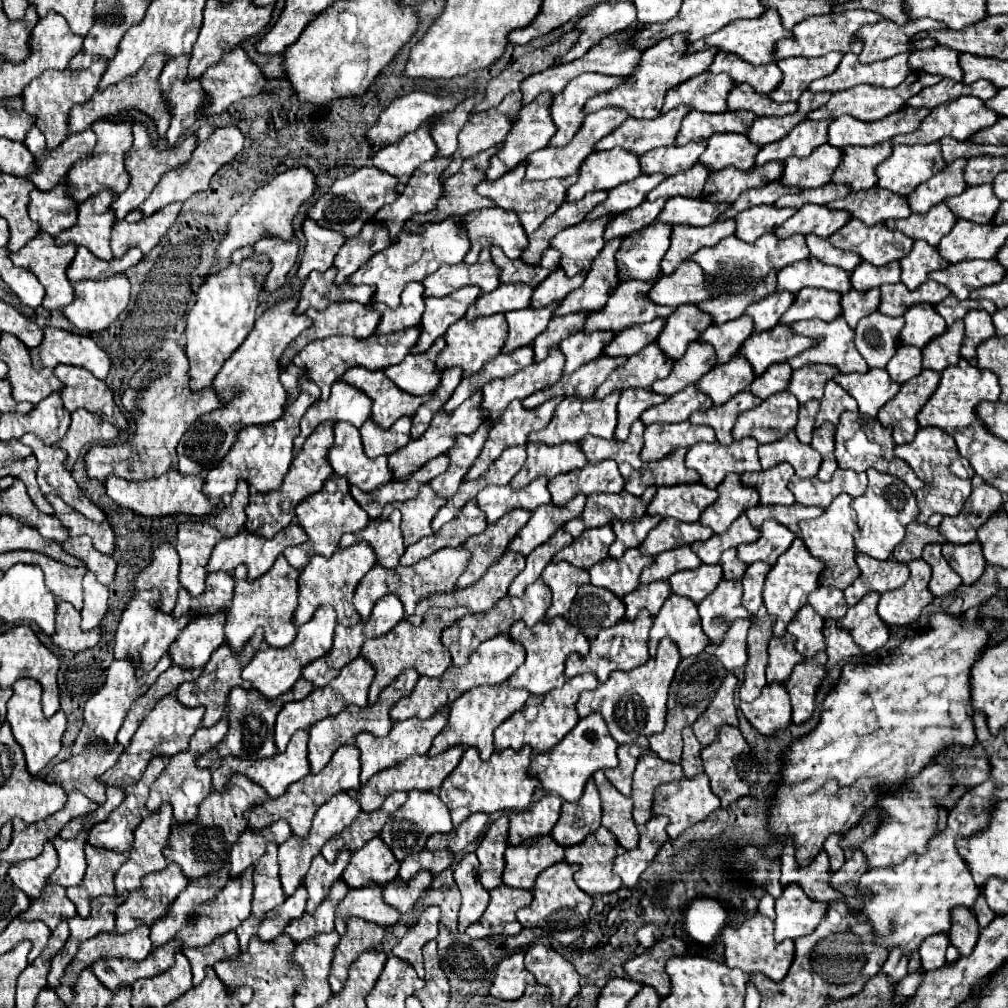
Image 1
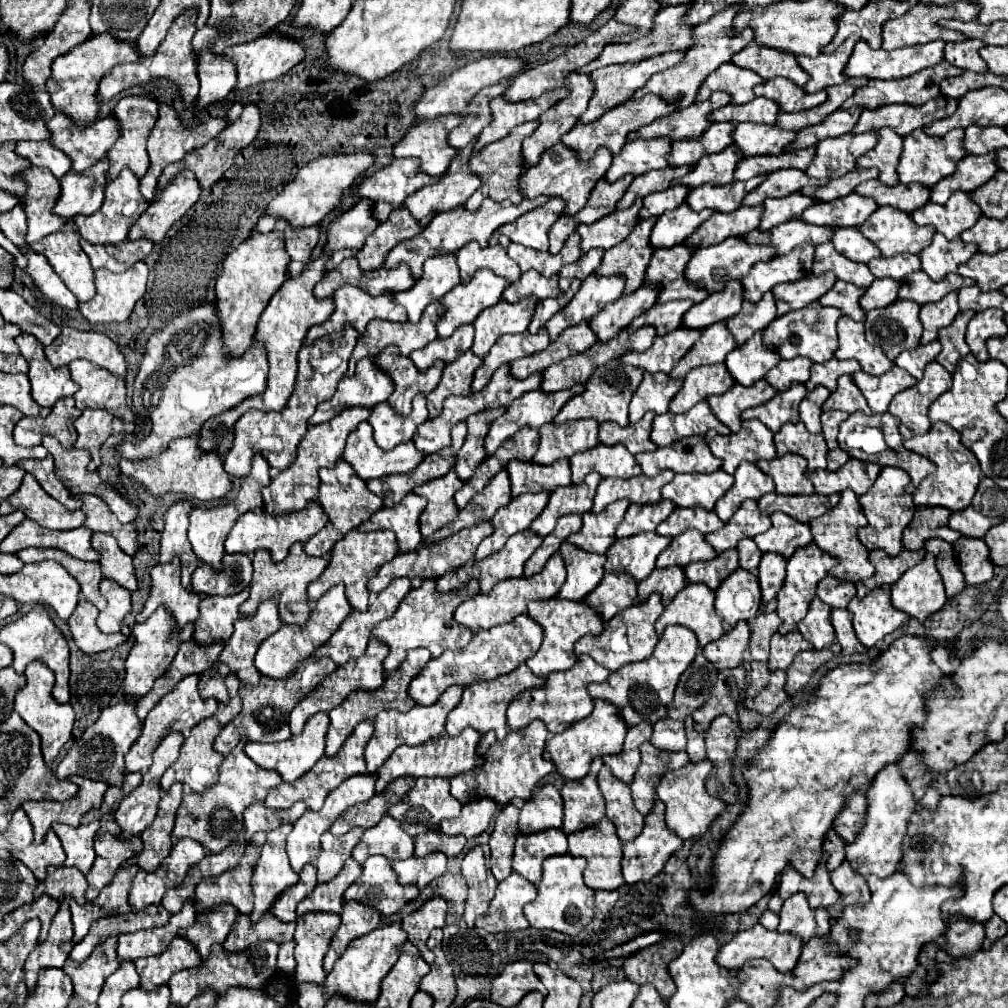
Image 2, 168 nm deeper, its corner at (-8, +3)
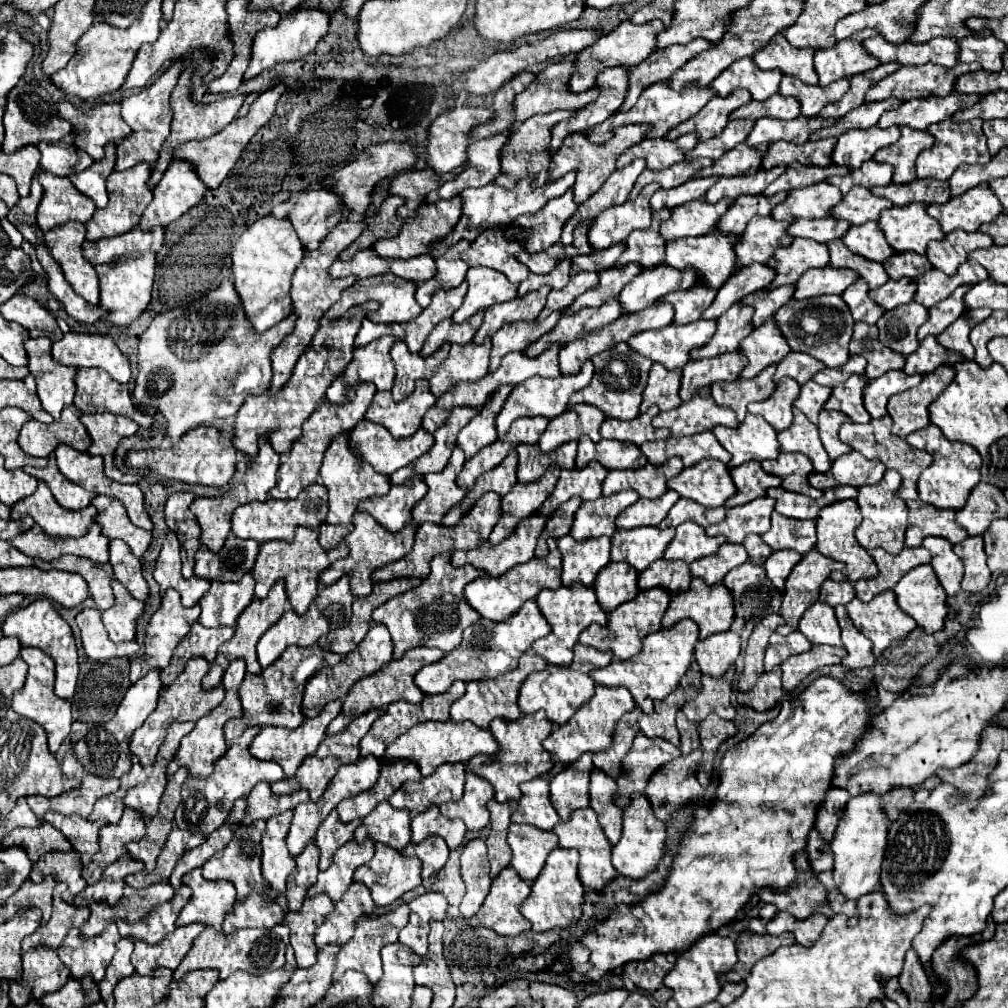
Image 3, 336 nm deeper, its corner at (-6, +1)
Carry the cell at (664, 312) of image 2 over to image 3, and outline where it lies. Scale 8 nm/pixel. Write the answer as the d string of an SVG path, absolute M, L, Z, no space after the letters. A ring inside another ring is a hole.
M693 285L691 289L669 293L661 301L671 303L675 307L675 321L673 323L685 325L685 323L701 319L703 309L707 309L713 303L715 295L717 295L715 289L709 289L703 285Z

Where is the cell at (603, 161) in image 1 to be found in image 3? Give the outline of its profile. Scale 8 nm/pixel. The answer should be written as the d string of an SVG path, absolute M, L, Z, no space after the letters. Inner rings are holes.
M687 133L675 141L671 139L647 139L643 141L643 145L635 145L631 149L627 149L627 153L623 153L623 157L619 157L617 167L625 167L627 163L631 163L637 157L643 157L647 161L647 169L667 169L675 163L681 163L685 159L685 153L695 149L695 145L699 143L699 135L697 133Z

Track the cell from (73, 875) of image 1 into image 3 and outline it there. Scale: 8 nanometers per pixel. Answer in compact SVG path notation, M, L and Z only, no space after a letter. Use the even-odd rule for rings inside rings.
M47 813L45 821L67 835L67 839L73 843L73 849L77 849L81 853L83 865L91 863L91 857L99 849L99 843L97 843L99 829L107 821L89 821L89 819L83 819L79 815L67 817L67 815L59 815L59 813Z

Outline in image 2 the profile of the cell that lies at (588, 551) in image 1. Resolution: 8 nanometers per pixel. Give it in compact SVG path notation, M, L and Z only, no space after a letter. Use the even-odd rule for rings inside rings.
M623 499L623 501L611 503L605 511L601 511L601 515L583 513L581 531L575 535L569 535L567 543L575 545L583 551L603 555L615 543L615 531L621 525L627 507L629 507L629 503L625 503L625 499Z

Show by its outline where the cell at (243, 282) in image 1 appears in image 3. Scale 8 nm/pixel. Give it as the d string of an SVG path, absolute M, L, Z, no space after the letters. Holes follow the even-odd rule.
M265 215L257 219L239 237L231 253L235 289L243 301L243 309L249 321L255 325L259 333L277 325L293 311L293 303L289 297L291 277L297 265L303 261L303 255L305 255L305 245L299 241L289 219L277 219L273 215Z

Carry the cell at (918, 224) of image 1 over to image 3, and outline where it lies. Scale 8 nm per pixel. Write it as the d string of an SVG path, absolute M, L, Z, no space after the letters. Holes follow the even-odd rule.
M989 183L977 185L975 189L969 189L967 193L953 197L945 205L929 205L929 215L939 221L945 233L951 233L955 229L963 229L969 233L977 231L983 223L989 223L997 215L1001 215L1001 211L1003 205L991 191Z

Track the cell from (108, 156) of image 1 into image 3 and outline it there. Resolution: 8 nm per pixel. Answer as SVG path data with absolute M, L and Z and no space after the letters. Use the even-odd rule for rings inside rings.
M175 61L151 87L143 89L143 91L137 93L137 95L127 97L127 99L121 103L121 107L123 107L121 115L123 115L125 123L133 129L133 133L131 133L129 137L125 137L125 139L117 145L117 165L115 165L117 171L119 171L119 169L125 171L125 169L129 169L129 167L133 167L133 165L137 165L137 163L151 163L151 165L153 165L153 163L157 161L159 149L163 147L165 139L167 139L169 133L171 133L171 127L169 127L169 125L171 125L171 119L173 119L173 113L171 113L169 97L171 97L171 91L175 89L177 79L179 79L179 75L183 73L183 69L185 69L183 61Z

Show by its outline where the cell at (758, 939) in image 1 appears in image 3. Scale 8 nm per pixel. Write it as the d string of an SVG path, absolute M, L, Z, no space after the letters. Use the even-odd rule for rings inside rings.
M743 933L739 937L739 963L735 967L735 971L741 971L743 975L749 973L749 969L763 959L765 955L771 955L777 947L781 945L789 945L795 943L795 939L791 937L791 933L783 933L781 937L771 937L771 935L751 935L751 933Z

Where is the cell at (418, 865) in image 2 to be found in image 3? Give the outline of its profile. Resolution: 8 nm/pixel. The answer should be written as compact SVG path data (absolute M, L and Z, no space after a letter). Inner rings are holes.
M431 835L431 837L427 837L427 841L409 843L401 853L405 853L407 857L417 855L423 861L423 873L421 873L421 877L429 879L433 873L437 873L445 865L445 861L449 857L449 847L443 841L443 837Z

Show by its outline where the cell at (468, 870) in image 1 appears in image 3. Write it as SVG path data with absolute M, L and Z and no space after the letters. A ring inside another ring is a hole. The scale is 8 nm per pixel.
M471 839L461 853L461 877L467 885L467 895L461 903L461 913L465 919L475 915L483 905L489 887L489 865L487 865L487 847L483 839Z

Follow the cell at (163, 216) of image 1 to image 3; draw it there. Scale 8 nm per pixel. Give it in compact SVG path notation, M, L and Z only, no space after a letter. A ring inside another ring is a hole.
M185 159L173 161L173 163L169 165L169 169L165 171L163 179L159 181L159 185L153 189L153 201L151 201L151 203L147 205L147 209L143 211L143 217L141 217L139 225L141 225L143 229L151 229L151 227L155 227L155 225L167 227L171 221L179 219L187 209L195 207L195 205L203 199L205 191L207 191L207 185L199 179L193 163L189 163L189 161L185 161Z

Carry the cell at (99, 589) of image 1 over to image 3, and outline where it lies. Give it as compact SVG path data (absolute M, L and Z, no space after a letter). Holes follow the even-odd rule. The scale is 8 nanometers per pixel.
M113 579L113 593L115 593L115 605L107 611L103 611L103 623L107 627L107 633L111 641L133 641L135 639L135 625L137 619L143 615L145 605L137 601L117 579Z

